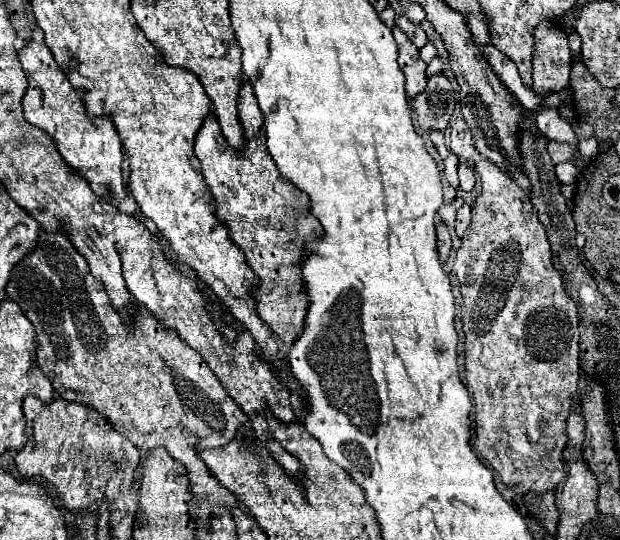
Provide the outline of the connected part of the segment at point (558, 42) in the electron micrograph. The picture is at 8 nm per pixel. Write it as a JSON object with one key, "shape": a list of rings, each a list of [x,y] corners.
{"shape":[[[542,21],[534,29],[534,91],[556,93],[568,85],[572,51],[566,33],[554,23]]]}

